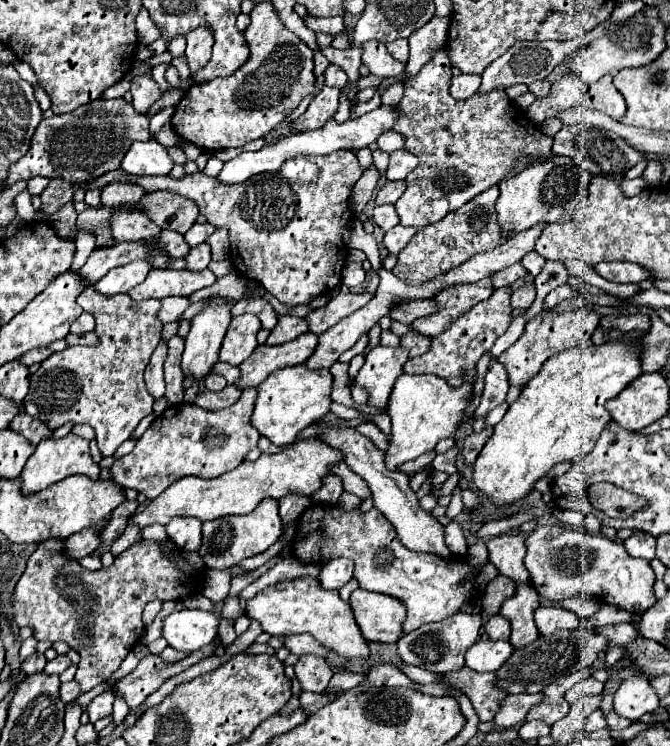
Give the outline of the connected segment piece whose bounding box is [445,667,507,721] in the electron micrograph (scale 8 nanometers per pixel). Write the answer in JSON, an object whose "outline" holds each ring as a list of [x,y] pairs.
{"outline":[[[459,669],[453,673],[445,673],[445,681],[461,689],[473,703],[481,721],[493,721],[497,715],[497,707],[505,699],[505,691],[497,689],[495,673],[477,673],[473,669]]]}

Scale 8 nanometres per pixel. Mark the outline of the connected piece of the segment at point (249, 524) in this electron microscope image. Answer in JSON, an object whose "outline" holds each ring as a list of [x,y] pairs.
{"outline":[[[265,499],[253,513],[241,517],[221,517],[221,521],[203,523],[203,543],[199,555],[209,569],[229,569],[239,565],[243,559],[253,557],[269,549],[283,533],[283,521],[279,515],[279,501]]]}

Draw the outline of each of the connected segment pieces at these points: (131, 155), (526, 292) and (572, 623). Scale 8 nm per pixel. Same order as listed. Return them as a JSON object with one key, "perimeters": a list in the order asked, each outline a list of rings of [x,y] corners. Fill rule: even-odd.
{"perimeters":[[[[155,139],[133,143],[121,161],[121,169],[131,175],[167,175],[173,167],[167,149]]],[[[525,285],[511,295],[511,305],[513,308],[528,309],[535,299],[535,285]]],[[[539,607],[535,611],[535,623],[541,635],[553,635],[559,629],[577,629],[581,625],[581,619],[573,611],[561,607]]]]}

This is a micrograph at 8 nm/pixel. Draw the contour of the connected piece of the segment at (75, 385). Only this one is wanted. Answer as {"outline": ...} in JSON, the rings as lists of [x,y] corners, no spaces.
{"outline":[[[87,287],[79,295],[79,305],[95,317],[95,333],[99,337],[99,343],[93,347],[67,347],[61,353],[49,355],[39,369],[29,379],[29,393],[25,397],[23,409],[27,415],[41,419],[49,429],[57,429],[65,423],[87,423],[95,429],[97,447],[103,457],[113,455],[117,447],[129,439],[131,431],[137,427],[137,423],[153,413],[153,395],[147,391],[143,381],[143,371],[149,363],[149,357],[157,343],[161,341],[161,321],[157,321],[157,309],[161,307],[161,301],[150,299],[135,302],[127,293],[105,297],[95,291],[95,287]]]}

